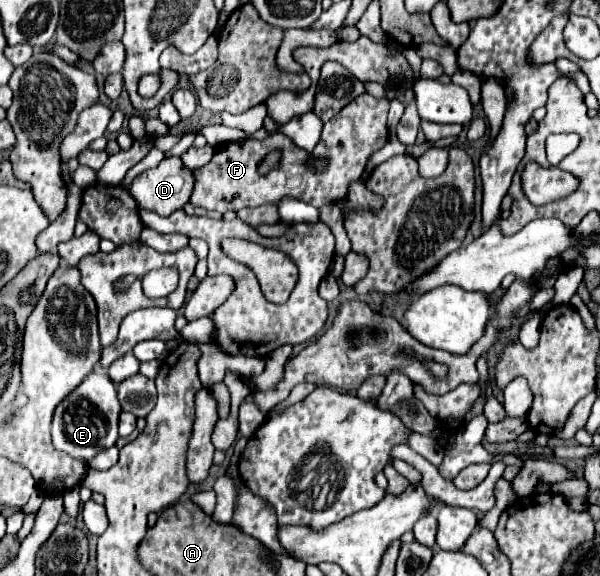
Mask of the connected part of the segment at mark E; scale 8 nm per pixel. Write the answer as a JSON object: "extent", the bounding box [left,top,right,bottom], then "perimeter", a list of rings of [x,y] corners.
{"extent":[53,372,121,462],"perimeter":[[[91,372],[63,404],[55,410],[53,420],[53,446],[57,450],[63,450],[71,456],[79,456],[81,460],[91,462],[93,456],[97,456],[101,450],[109,448],[117,440],[117,418],[119,418],[121,406],[117,400],[117,388],[111,382],[111,378],[103,372]]]}

